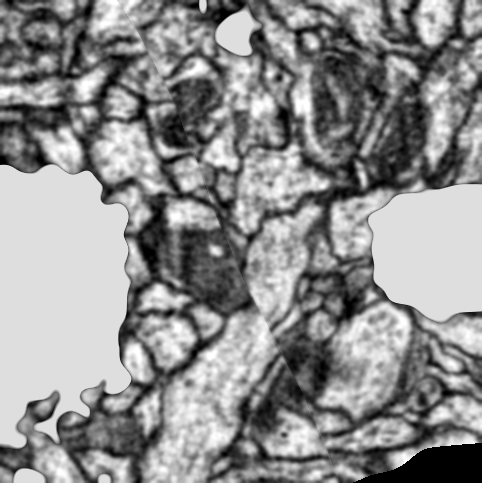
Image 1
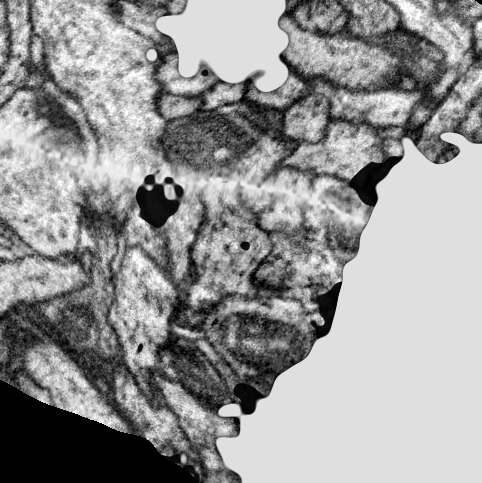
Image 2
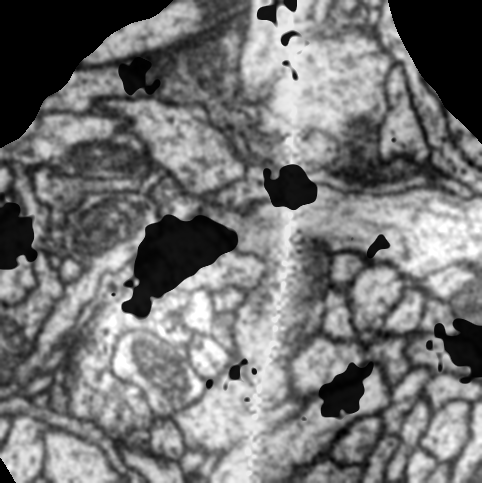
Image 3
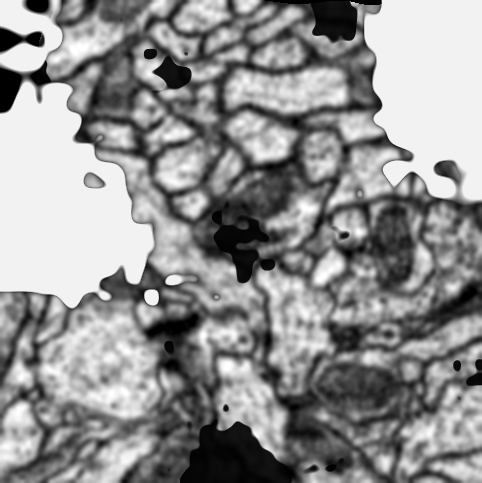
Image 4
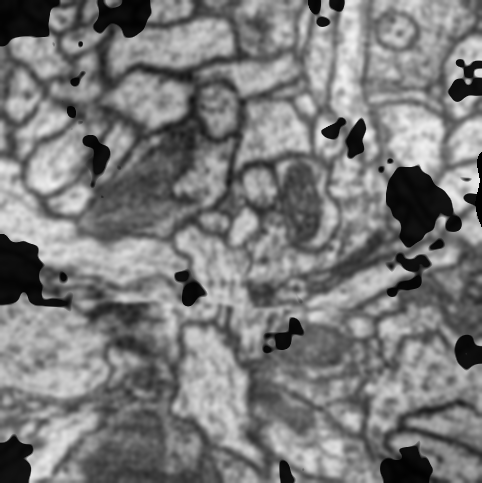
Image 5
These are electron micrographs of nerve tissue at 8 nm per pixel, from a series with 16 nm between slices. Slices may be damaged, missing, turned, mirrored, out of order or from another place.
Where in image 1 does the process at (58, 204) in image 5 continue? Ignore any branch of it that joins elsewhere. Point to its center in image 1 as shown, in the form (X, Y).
(210, 322)

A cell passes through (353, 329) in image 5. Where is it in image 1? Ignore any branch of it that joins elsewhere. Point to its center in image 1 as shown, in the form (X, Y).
(310, 41)

